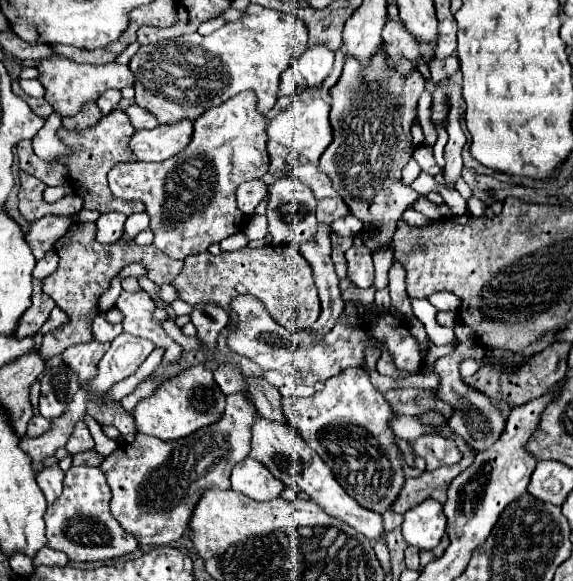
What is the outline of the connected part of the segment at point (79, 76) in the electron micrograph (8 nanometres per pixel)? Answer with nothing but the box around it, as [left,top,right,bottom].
[39,54,135,116]

